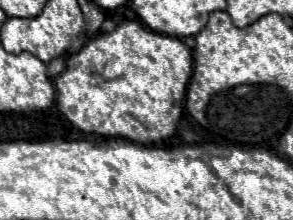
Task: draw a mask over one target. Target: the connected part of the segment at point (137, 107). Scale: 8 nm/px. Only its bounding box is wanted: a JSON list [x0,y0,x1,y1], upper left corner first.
[55,22,193,144]

